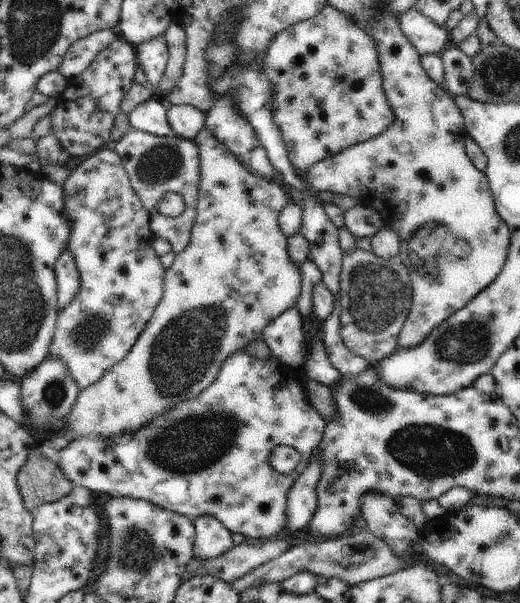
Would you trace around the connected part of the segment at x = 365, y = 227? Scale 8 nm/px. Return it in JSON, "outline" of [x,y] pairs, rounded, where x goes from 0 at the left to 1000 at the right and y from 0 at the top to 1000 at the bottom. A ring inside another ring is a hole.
{"outline":[[[681,337],[662,353],[662,371],[683,396],[715,395],[738,373],[731,353],[715,343]]]}

